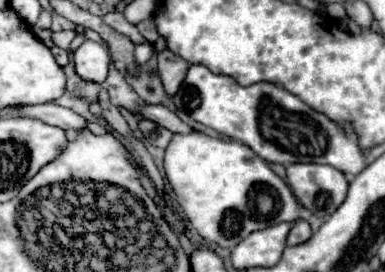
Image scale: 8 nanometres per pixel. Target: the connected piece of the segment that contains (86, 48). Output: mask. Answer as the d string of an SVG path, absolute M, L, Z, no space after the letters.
M86 40L74 52L74 66L76 66L76 74L82 80L86 80L86 82L104 82L106 76L108 76L110 54L102 44Z

